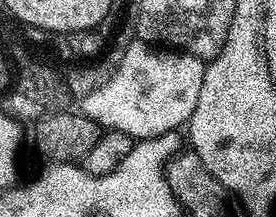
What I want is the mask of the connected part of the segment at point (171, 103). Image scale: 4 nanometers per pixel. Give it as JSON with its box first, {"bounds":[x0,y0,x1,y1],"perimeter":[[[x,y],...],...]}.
{"bounds":[79,39,206,137],"perimeter":[[[134,39],[123,54],[123,62],[119,62],[117,75],[112,76],[109,83],[99,86],[99,90],[83,97],[79,104],[80,111],[105,130],[142,128],[145,131],[143,133],[150,137],[176,133],[181,124],[189,122],[199,102],[199,90],[202,89],[205,77],[205,65],[206,61],[191,55],[190,52],[162,50],[152,44],[146,44],[144,40]]]}

